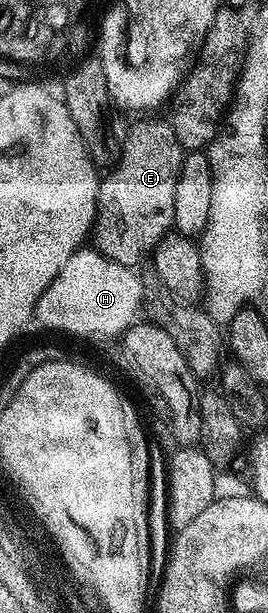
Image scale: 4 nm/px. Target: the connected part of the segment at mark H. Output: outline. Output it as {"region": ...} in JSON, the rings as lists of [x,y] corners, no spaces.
{"region":[[[79,250],[64,262],[60,274],[46,288],[38,317],[56,328],[56,333],[97,332],[101,338],[121,337],[130,314],[142,308],[142,285],[134,268],[120,266],[93,250]]]}

